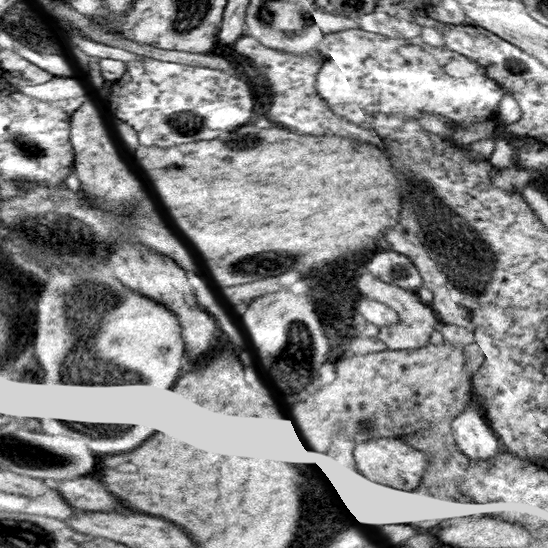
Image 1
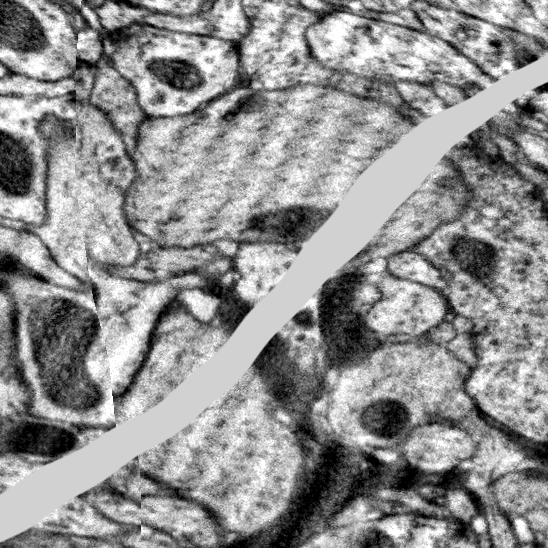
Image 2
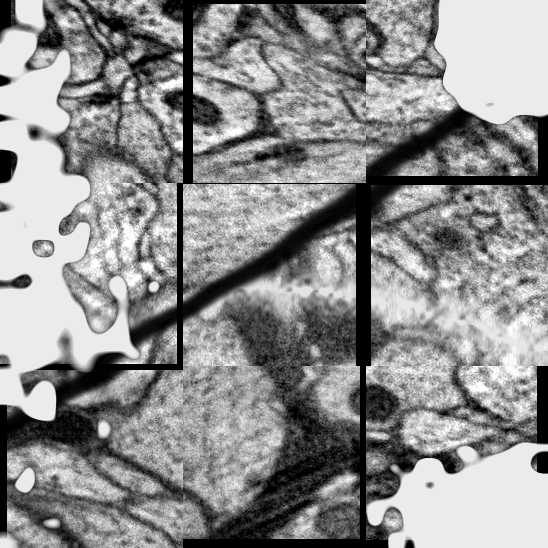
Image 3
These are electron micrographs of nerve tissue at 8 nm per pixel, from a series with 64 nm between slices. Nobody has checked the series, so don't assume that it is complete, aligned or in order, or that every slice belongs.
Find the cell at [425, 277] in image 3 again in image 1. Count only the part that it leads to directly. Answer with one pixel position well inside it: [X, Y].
[392, 267]

